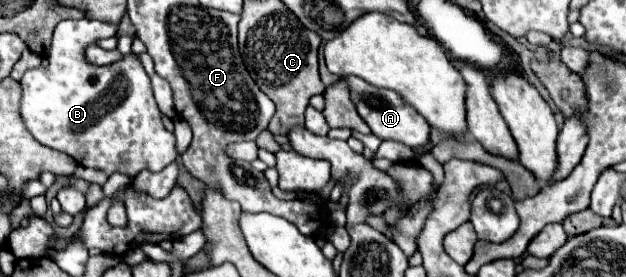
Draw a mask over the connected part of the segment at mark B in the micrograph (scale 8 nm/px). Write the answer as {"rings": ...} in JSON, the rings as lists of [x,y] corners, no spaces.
{"rings":[[[88,18],[62,20],[54,30],[48,66],[28,70],[20,80],[24,90],[20,114],[28,130],[40,144],[70,154],[80,166],[100,168],[108,176],[112,172],[136,176],[142,168],[148,168],[150,172],[160,172],[164,166],[178,158],[178,152],[174,146],[174,134],[168,132],[160,120],[160,110],[154,100],[150,76],[144,72],[142,64],[136,60],[134,54],[128,54],[120,62],[114,62],[110,66],[94,66],[86,58],[86,48],[102,38],[114,36],[116,28],[116,24]]]}

